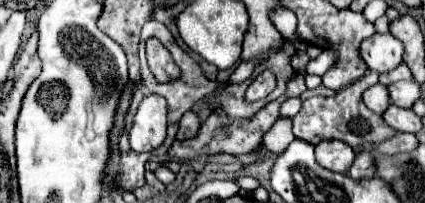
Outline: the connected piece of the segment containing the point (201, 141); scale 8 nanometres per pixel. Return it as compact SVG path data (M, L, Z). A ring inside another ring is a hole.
M279 99L265 105L259 110L259 114L253 120L231 120L221 110L211 112L209 118L205 120L205 124L201 126L201 132L197 134L197 138L191 138L191 140L185 140L185 142L177 142L175 140L173 146L167 150L167 156L169 156L169 160L185 162L185 160L197 158L199 154L221 154L221 152L227 152L227 154L247 154L247 152L253 152L261 144L261 136L275 122L272 120L273 117L270 114L275 118L278 117L278 110L282 101L282 99Z

